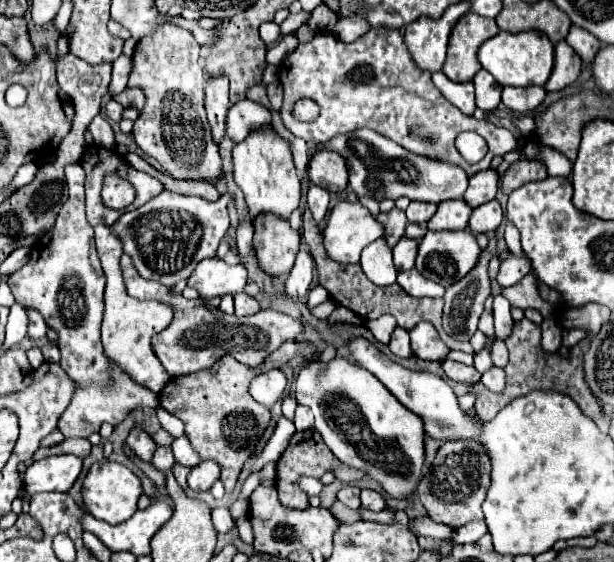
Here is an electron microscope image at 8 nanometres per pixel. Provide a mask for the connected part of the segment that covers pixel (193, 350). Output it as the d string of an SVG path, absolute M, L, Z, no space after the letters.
M122 255L120 267L124 273L126 293L130 297L139 300L164 301L164 303L170 303L170 307L174 309L172 323L164 331L154 335L154 339L152 339L156 357L160 359L160 363L166 367L166 371L172 377L206 369L206 367L214 365L214 361L226 353L230 353L234 359L238 359L240 363L248 365L248 367L258 367L282 343L296 341L298 335L304 333L304 325L300 319L294 319L280 311L266 309L266 311L258 311L256 315L246 315L246 317L224 315L220 309L216 309L208 303L202 303L202 299L188 301L180 295L172 295L170 287L166 287L158 281L148 281L148 279L140 277L140 273L136 271L136 267L132 265L132 259L128 255Z

